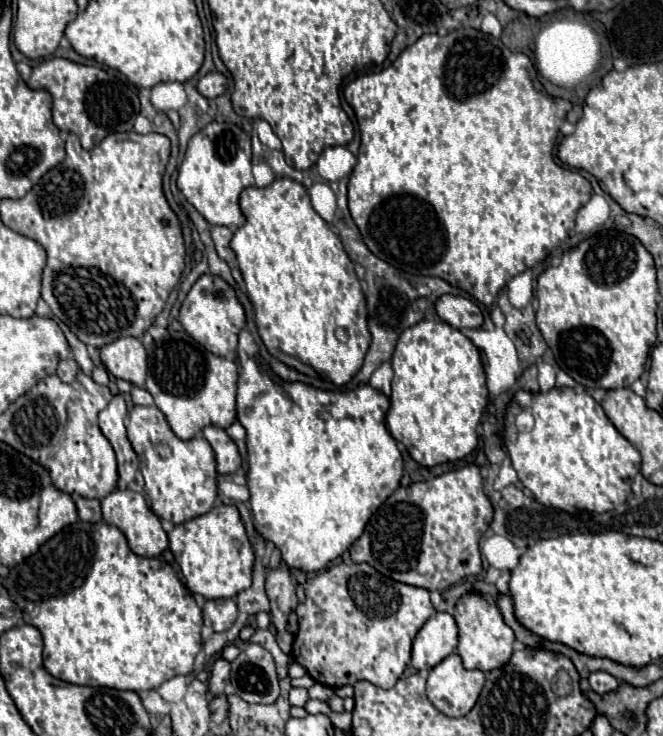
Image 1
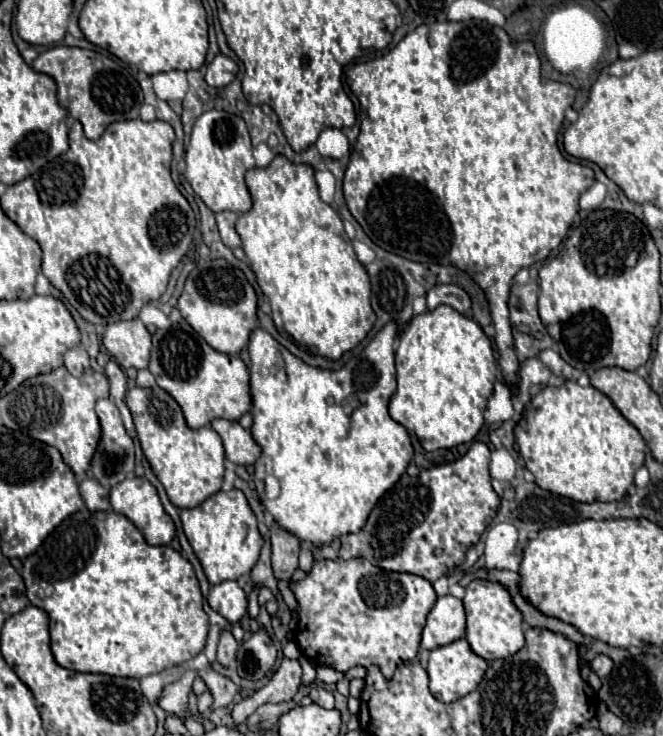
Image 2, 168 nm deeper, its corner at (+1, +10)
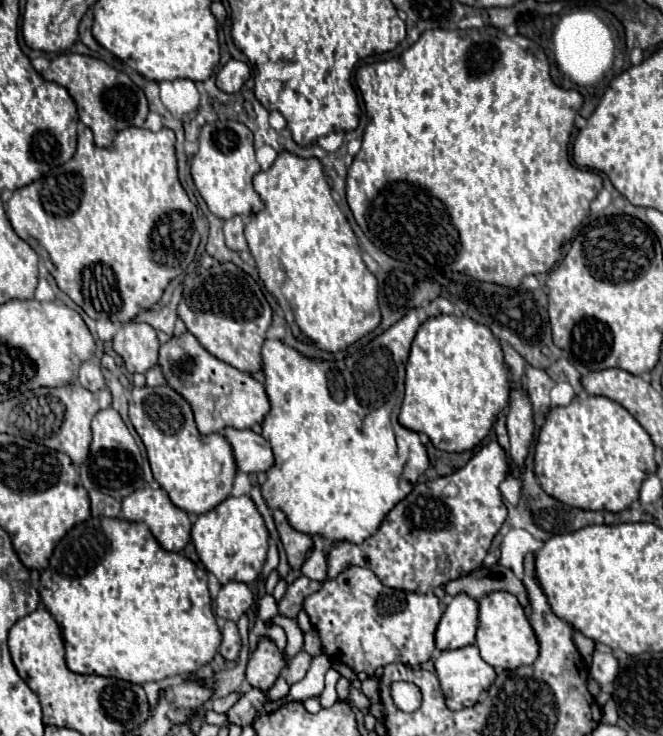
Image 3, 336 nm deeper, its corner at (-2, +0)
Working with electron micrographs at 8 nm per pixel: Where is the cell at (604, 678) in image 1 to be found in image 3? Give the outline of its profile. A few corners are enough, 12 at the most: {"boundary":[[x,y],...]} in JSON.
{"boundary":[[596,651],[590,675],[602,689],[610,687],[619,663],[610,651]]}

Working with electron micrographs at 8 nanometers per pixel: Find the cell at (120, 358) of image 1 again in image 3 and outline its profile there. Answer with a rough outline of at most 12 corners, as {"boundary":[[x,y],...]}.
{"boundary":[[124,323],[114,351],[128,373],[158,363],[158,337],[148,323]]}

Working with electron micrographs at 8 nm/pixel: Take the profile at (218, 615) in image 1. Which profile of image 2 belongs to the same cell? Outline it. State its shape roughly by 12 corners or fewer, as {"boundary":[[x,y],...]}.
{"boundary":[[237,581],[211,585],[207,601],[229,623],[247,613]]}

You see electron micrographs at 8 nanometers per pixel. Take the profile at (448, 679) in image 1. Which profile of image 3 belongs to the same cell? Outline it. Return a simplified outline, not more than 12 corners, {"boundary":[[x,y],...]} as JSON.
{"boundary":[[476,645],[440,651],[448,709],[474,705],[496,677]]}

